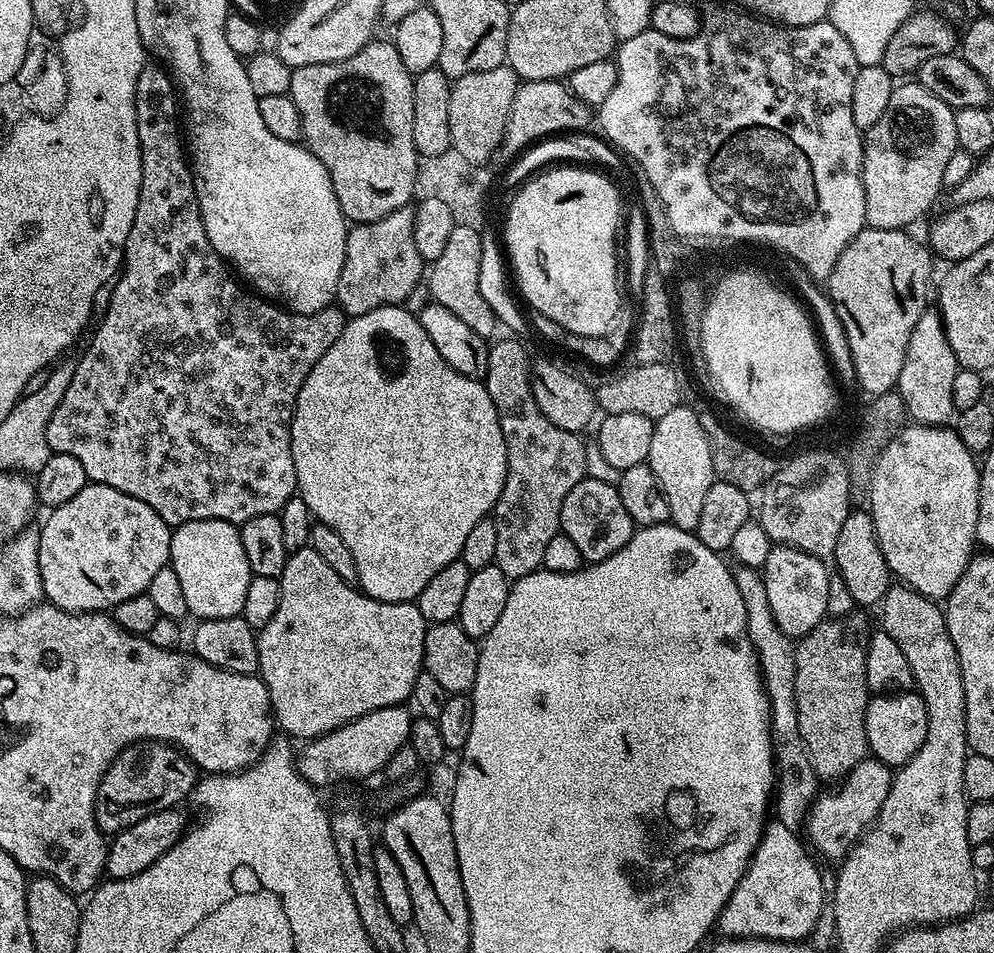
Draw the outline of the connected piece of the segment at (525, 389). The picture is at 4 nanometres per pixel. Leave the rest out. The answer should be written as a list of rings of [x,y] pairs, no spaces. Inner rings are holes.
[[[510,338],[514,340],[500,340],[497,339],[495,343],[491,345],[488,349],[488,369],[486,370],[486,374],[482,377],[482,383],[487,386],[488,393],[490,394],[490,398],[494,402],[494,410],[498,410],[498,422],[502,426],[502,438],[506,438],[506,454],[508,455],[508,469],[506,470],[506,482],[502,486],[502,494],[498,498],[498,502],[496,503],[496,507],[494,509],[494,519],[496,521],[496,525],[498,526],[498,550],[496,551],[496,559],[495,564],[498,566],[498,570],[502,570],[502,574],[506,574],[506,578],[509,582],[515,582],[517,580],[522,579],[524,576],[528,576],[531,572],[537,571],[542,565],[542,553],[545,552],[547,544],[550,542],[550,538],[554,538],[560,532],[560,515],[562,514],[562,502],[566,502],[566,494],[570,494],[570,490],[574,490],[574,486],[578,486],[580,480],[584,479],[586,473],[588,471],[588,467],[586,466],[586,444],[585,441],[580,441],[581,437],[577,435],[577,433],[571,432],[570,430],[562,430],[562,426],[558,426],[554,422],[550,422],[550,418],[546,418],[546,414],[542,414],[542,410],[538,410],[538,406],[534,402],[534,394],[532,393],[532,378],[530,375],[530,359],[528,360],[528,352],[523,348],[522,345],[519,344],[519,339]]]

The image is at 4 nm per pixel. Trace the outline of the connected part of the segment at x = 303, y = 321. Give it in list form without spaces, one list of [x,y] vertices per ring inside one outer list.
[[[145,63],[144,69],[138,74],[138,86],[134,86],[134,118],[138,126],[138,146],[142,150],[142,186],[138,190],[138,210],[134,210],[134,226],[130,226],[122,267],[111,285],[112,297],[108,300],[108,309],[105,310],[84,357],[75,361],[74,378],[70,378],[70,386],[66,386],[66,394],[62,394],[58,410],[54,410],[50,426],[46,426],[46,442],[52,452],[78,458],[91,483],[114,486],[114,490],[122,490],[122,494],[130,494],[138,498],[138,502],[146,502],[146,506],[150,506],[150,510],[154,510],[154,514],[158,514],[158,518],[165,520],[169,526],[185,524],[191,520],[225,520],[239,526],[250,518],[258,518],[258,514],[279,513],[280,507],[291,496],[297,495],[292,453],[292,412],[296,409],[298,390],[302,390],[306,374],[314,370],[314,362],[318,362],[318,358],[322,358],[322,354],[326,354],[326,350],[330,350],[330,346],[338,342],[338,334],[342,334],[346,317],[339,306],[329,306],[314,314],[302,314],[290,312],[283,306],[277,306],[253,294],[247,287],[244,289],[239,284],[241,281],[233,275],[226,261],[216,253],[214,246],[210,246],[200,205],[196,202],[196,182],[186,155],[186,144],[182,139],[182,100],[175,80],[163,63]]]

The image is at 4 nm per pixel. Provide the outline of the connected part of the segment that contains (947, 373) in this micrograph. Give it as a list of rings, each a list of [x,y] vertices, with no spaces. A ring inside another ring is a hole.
[[[925,310],[918,318],[918,326],[914,326],[914,334],[910,334],[910,342],[906,346],[906,362],[902,362],[898,385],[908,416],[915,423],[944,426],[953,419],[952,391],[957,371],[954,350],[950,350],[939,311]]]

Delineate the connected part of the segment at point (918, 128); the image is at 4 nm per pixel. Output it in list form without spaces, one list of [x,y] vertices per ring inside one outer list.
[[[918,82],[893,87],[890,106],[886,106],[886,114],[874,122],[872,128],[863,133],[864,168],[861,170],[866,206],[868,207],[867,223],[873,228],[907,229],[907,224],[915,222],[932,208],[932,203],[939,198],[944,188],[942,173],[946,170],[946,162],[950,162],[950,154],[958,151],[956,143],[956,127],[953,108],[942,98],[934,98],[930,90],[926,90]]]

